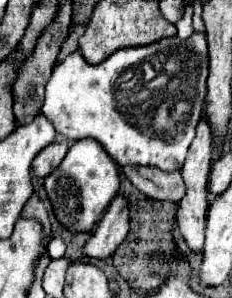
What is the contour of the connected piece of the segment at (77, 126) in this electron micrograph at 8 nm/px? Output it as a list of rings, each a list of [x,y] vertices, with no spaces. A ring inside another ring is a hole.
[[[195,32],[191,38],[187,40],[181,40],[177,36],[173,38],[163,38],[159,42],[153,42],[153,44],[147,44],[147,46],[139,46],[139,48],[121,48],[117,50],[115,54],[111,54],[107,60],[103,60],[101,64],[93,66],[93,64],[87,64],[85,58],[81,56],[79,50],[75,50],[73,54],[69,54],[63,62],[59,62],[55,68],[53,68],[53,74],[45,86],[45,102],[43,102],[43,114],[49,122],[53,122],[55,130],[59,134],[63,134],[65,138],[69,140],[83,140],[83,138],[93,138],[97,140],[105,152],[121,166],[125,164],[141,164],[141,166],[157,166],[159,170],[165,170],[165,172],[173,172],[173,170],[179,170],[185,162],[185,156],[187,156],[187,150],[189,150],[189,144],[195,136],[195,126],[203,114],[203,106],[205,106],[205,80],[207,80],[207,66],[209,66],[209,52],[207,52],[207,36],[203,32]],[[157,54],[173,54],[173,70],[163,64],[161,58],[155,58]],[[143,62],[161,62],[159,74],[165,74],[167,76],[167,84],[165,88],[169,86],[169,90],[173,88],[171,82],[169,82],[169,76],[177,78],[179,72],[183,74],[183,66],[185,66],[185,76],[193,76],[193,84],[191,80],[187,78],[185,80],[185,102],[171,102],[171,106],[167,104],[167,118],[161,120],[161,122],[155,122],[157,116],[155,112],[149,112],[151,108],[151,98],[143,98],[143,92],[133,92],[133,86],[135,86],[135,70],[139,66],[141,70],[141,64]]]

